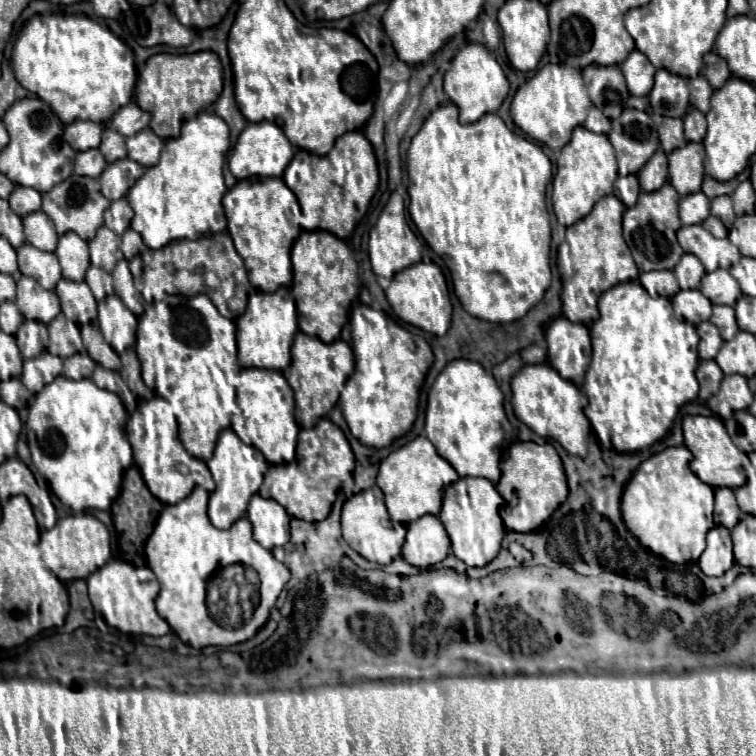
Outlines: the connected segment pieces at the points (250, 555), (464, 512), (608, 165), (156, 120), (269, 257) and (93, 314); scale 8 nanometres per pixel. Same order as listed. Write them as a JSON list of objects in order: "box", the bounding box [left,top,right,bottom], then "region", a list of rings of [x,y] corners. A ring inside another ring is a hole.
[{"box":[145,486,289,648],"region":[[[197,486],[183,502],[173,506],[165,506],[159,516],[155,530],[145,546],[149,568],[155,572],[159,580],[159,596],[155,600],[157,612],[165,618],[171,630],[189,646],[205,648],[205,646],[233,646],[245,642],[257,634],[257,630],[267,622],[269,610],[275,606],[277,596],[289,580],[289,570],[273,558],[269,550],[259,546],[253,540],[253,526],[247,518],[239,518],[231,528],[219,530],[207,518],[207,490]],[[229,564],[245,564],[257,570],[259,574],[259,594],[261,602],[249,624],[237,630],[227,630],[217,626],[205,606],[205,586],[209,576]]]},{"box":[439,478,505,566],"region":[[[461,478],[459,482],[447,486],[445,490],[445,500],[443,500],[443,510],[439,514],[449,538],[451,538],[451,548],[453,548],[453,554],[463,560],[467,566],[485,566],[489,564],[497,554],[499,554],[499,548],[501,548],[501,540],[505,536],[505,526],[503,526],[503,520],[499,518],[499,504],[503,502],[503,498],[497,494],[495,498],[495,492],[489,490],[485,492],[483,490],[483,514],[477,514],[469,502],[469,494],[463,492],[467,490],[465,486],[465,480]]]},{"box":[553,126,617,226],"region":[[[583,126],[573,130],[571,142],[557,156],[557,174],[553,178],[553,210],[561,226],[571,226],[573,222],[585,218],[595,202],[613,190],[617,178],[615,150],[605,134],[595,134]]]},{"box":[135,52,223,138],"region":[[[195,52],[195,54],[157,54],[147,60],[145,70],[138,75],[135,98],[141,110],[151,114],[151,130],[159,138],[177,138],[181,124],[193,118],[199,110],[213,104],[223,90],[221,62],[215,52]]]},{"box":[223,178,311,292],"region":[[[247,178],[247,180],[239,180],[225,196],[223,196],[223,208],[229,220],[229,234],[235,242],[235,248],[239,252],[239,256],[245,262],[247,268],[247,276],[251,286],[259,288],[261,292],[275,292],[281,286],[291,286],[291,246],[295,242],[295,238],[305,230],[303,224],[311,222],[309,218],[303,216],[299,200],[295,198],[295,194],[285,186],[285,182],[281,178]]]},{"box":[55,280,97,324],"region":[[[61,280],[55,288],[63,314],[73,320],[75,324],[87,324],[97,320],[97,302],[91,294],[91,288],[85,282],[73,282],[73,280]]]}]

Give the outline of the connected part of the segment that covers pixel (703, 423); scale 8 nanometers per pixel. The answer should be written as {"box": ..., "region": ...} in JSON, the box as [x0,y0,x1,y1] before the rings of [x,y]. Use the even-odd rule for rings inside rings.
{"box":[682,416,747,488],"region":[[[685,416],[682,421],[682,430],[685,434],[685,446],[693,454],[691,470],[709,486],[719,488],[739,488],[747,482],[745,470],[741,466],[741,450],[731,442],[723,420],[717,416]]]}

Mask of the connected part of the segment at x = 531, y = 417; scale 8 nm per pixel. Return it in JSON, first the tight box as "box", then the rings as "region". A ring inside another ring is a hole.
{"box":[511,364,589,456],"region":[[[531,364],[523,366],[511,380],[513,390],[513,410],[515,416],[525,422],[535,434],[543,438],[551,438],[559,442],[569,454],[585,456],[587,454],[587,434],[585,424],[589,424],[585,412],[583,412],[583,394],[573,384],[567,382],[557,374],[555,368],[549,364]]]}

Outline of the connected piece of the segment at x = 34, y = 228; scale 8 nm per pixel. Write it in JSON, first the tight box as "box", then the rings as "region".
{"box":[23,210,57,252],"region":[[[41,210],[35,214],[29,214],[23,218],[23,226],[25,226],[25,236],[29,240],[29,244],[33,244],[39,250],[47,250],[47,252],[55,252],[57,248],[57,232],[53,222],[47,218],[47,214],[43,214]]]}

